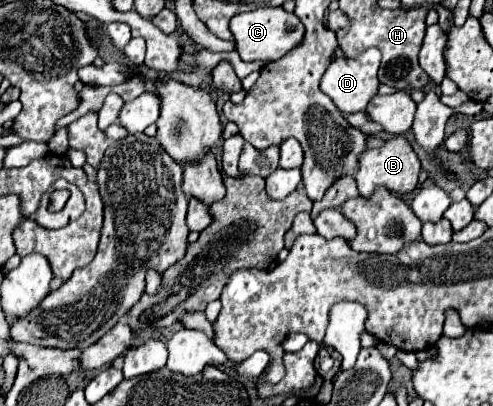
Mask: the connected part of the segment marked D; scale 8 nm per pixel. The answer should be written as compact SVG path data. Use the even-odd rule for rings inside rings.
M369 48L369 50L361 52L355 58L349 58L349 56L333 58L329 68L325 70L325 74L321 78L321 90L335 102L335 106L343 114L361 112L369 104L369 98L373 98L377 94L377 88L379 88L379 80L377 80L379 62L381 62L381 52L377 48Z

